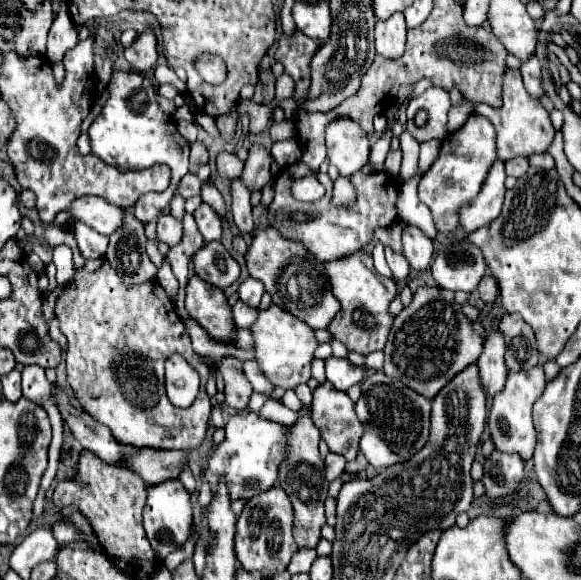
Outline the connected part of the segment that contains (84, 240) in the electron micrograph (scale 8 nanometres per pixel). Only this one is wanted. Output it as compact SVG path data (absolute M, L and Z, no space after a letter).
M74 222L70 230L74 232L74 238L84 258L104 258L108 248L108 236L102 236L94 228L88 228L88 224L80 222Z

